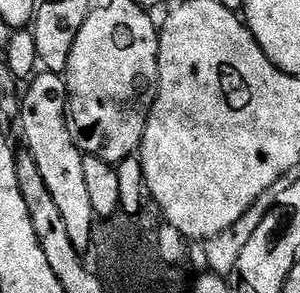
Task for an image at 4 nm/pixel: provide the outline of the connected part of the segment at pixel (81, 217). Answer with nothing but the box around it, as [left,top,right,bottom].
[18,71,97,251]

